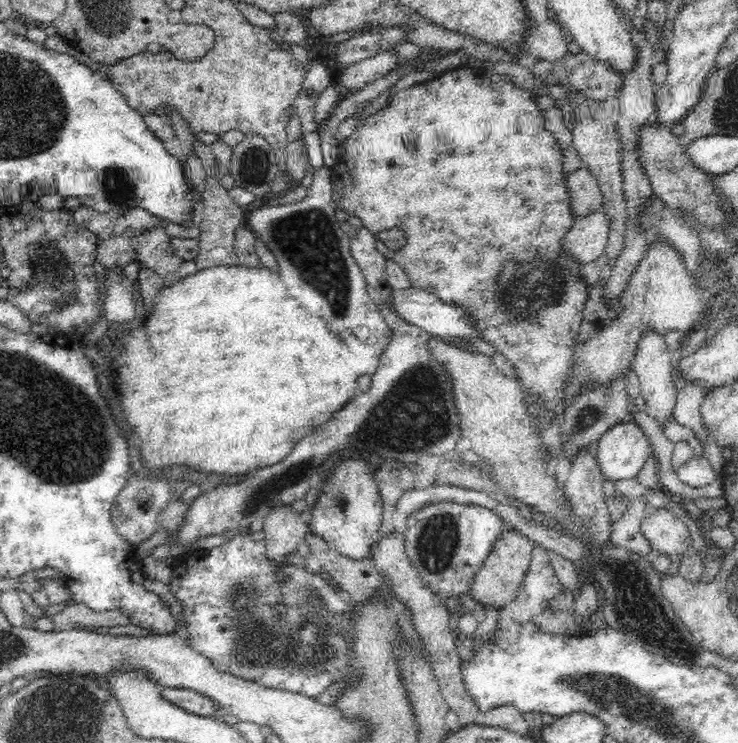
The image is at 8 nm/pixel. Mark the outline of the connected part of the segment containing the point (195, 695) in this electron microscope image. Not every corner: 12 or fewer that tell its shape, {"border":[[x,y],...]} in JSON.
{"border":[[162,687],[163,699],[186,712],[211,717],[217,704],[199,692]]}

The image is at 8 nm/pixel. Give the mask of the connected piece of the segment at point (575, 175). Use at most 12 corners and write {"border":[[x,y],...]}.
{"border":[[583,165],[567,177],[571,209],[588,216],[603,206],[596,177]]}

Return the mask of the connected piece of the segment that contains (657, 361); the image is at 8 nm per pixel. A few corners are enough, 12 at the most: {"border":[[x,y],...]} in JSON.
{"border":[[652,330],[638,343],[633,370],[642,411],[662,429],[673,420],[677,377],[665,338]]}

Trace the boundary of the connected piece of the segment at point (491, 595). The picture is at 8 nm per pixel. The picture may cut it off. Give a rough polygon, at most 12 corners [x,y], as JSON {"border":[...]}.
{"border":[[506,528],[468,594],[498,610],[519,596],[534,544]]}

